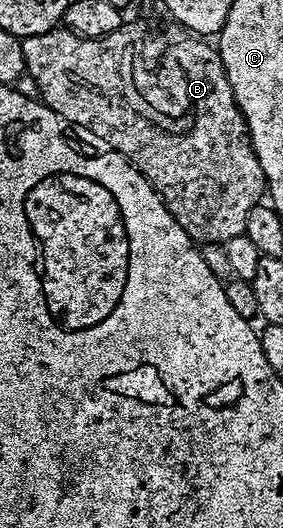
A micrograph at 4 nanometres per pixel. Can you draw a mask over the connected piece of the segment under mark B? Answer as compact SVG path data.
M141 20L134 24L122 23L121 27L115 29L113 33L101 37L81 36L80 33L70 31L65 26L52 28L49 32L26 36L21 40L21 49L25 59L25 71L35 78L39 86L39 99L42 104L46 104L56 116L60 116L66 125L74 124L77 128L82 128L85 132L90 132L97 140L102 140L105 146L112 151L119 153L135 165L139 174L147 178L147 182L161 196L162 202L167 206L167 210L183 226L183 230L198 245L220 244L225 245L231 238L245 235L247 226L247 214L256 204L262 203L266 195L265 175L259 166L259 158L255 154L253 144L249 140L249 127L245 121L245 116L241 112L241 107L235 102L235 94L231 90L231 82L227 78L227 70L221 61L221 53L216 47L213 48L208 39L198 38L190 34L180 26L173 28L145 28Z

